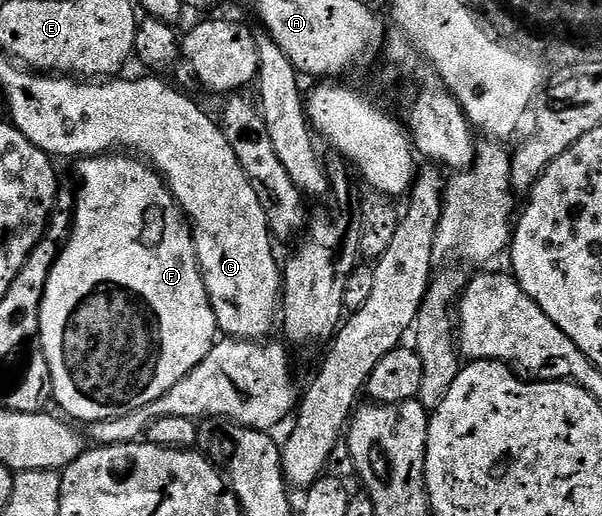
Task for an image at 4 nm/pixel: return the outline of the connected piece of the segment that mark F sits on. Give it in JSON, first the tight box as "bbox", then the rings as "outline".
{"bbox":[38,153,218,425],"outline":[[[128,153],[84,157],[79,160],[78,166],[80,187],[78,186],[75,192],[75,219],[72,220],[68,242],[61,248],[60,255],[50,269],[49,280],[46,281],[45,293],[41,299],[38,338],[40,337],[39,350],[46,357],[52,374],[55,406],[60,406],[69,420],[81,419],[81,424],[87,425],[114,417],[126,417],[126,413],[134,413],[134,409],[142,409],[142,405],[150,405],[150,401],[158,401],[158,397],[162,397],[166,389],[174,389],[174,385],[178,385],[178,381],[182,381],[182,377],[186,377],[186,373],[190,373],[190,369],[194,369],[206,357],[206,353],[210,353],[213,343],[218,339],[218,328],[208,290],[200,272],[196,242],[192,239],[192,224],[177,205],[172,191],[159,171],[148,166],[143,159]]]}

